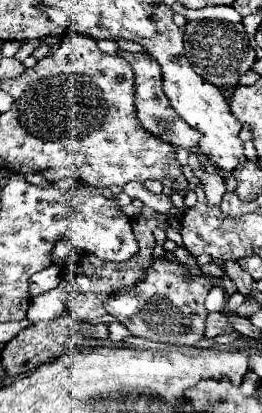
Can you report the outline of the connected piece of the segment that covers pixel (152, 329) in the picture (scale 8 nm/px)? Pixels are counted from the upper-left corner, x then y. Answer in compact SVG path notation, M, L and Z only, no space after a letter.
M154 259L146 279L140 281L136 289L122 289L108 297L106 311L118 317L136 337L174 345L196 345L204 337L204 321L208 315L204 299L210 289L212 281L204 275L192 275L180 263L168 259Z

